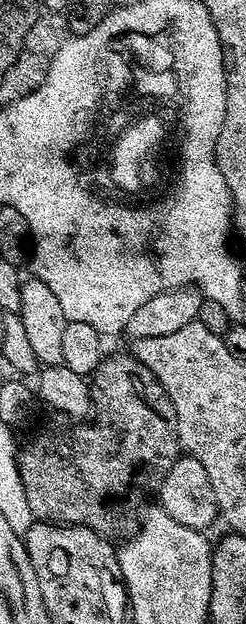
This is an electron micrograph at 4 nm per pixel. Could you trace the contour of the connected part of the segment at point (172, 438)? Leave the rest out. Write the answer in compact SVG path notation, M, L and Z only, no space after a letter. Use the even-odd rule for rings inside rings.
M107 353L103 357L102 362L96 367L94 373L89 375L90 384L90 405L92 407L92 419L94 418L94 426L89 426L89 421L82 420L77 424L66 424L70 426L50 426L47 430L42 430L26 447L17 451L18 471L20 472L20 484L24 484L24 496L28 500L28 508L32 508L35 519L44 522L53 522L63 526L87 526L92 528L102 537L111 540L125 540L131 534L137 532L140 522L135 518L118 518L121 514L126 514L130 510L130 506L138 506L142 502L142 493L151 486L157 487L162 481L162 477L168 472L168 468L172 468L172 464L176 464L176 460L180 457L180 443L178 441L178 425L176 424L176 408L172 408L172 400L168 400L168 392L164 392L164 388L160 384L160 380L156 380L156 376L148 368L144 368L144 364L140 364L140 360L136 360L133 353L126 354L110 354Z

